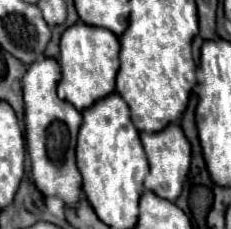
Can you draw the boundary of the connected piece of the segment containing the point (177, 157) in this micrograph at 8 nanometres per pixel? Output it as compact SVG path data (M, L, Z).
M167 125L159 133L141 133L141 141L143 141L145 153L147 153L147 159L149 159L149 167L151 167L151 173L145 179L145 187L161 199L175 201L179 197L181 189L183 189L183 181L187 177L189 163L191 163L189 141L185 139L179 125Z

